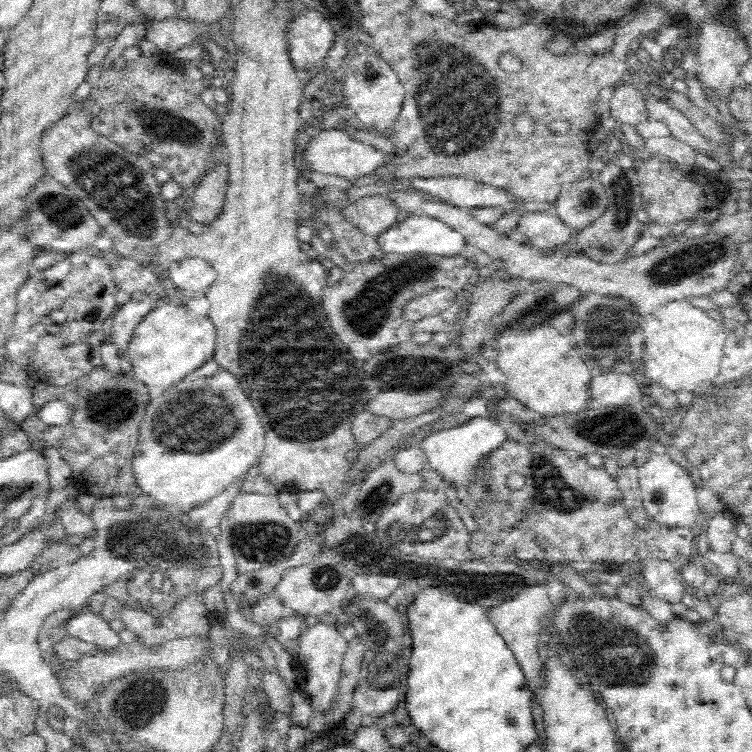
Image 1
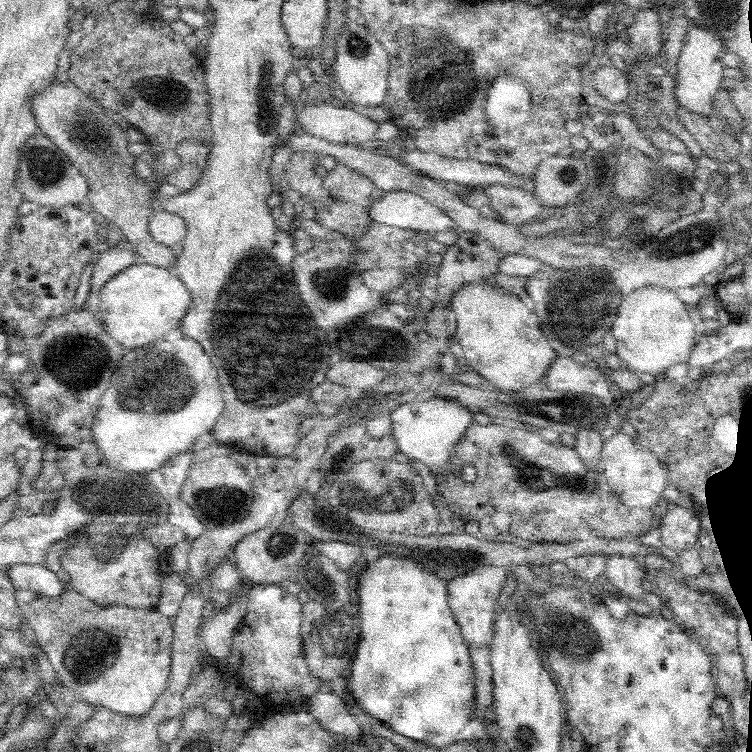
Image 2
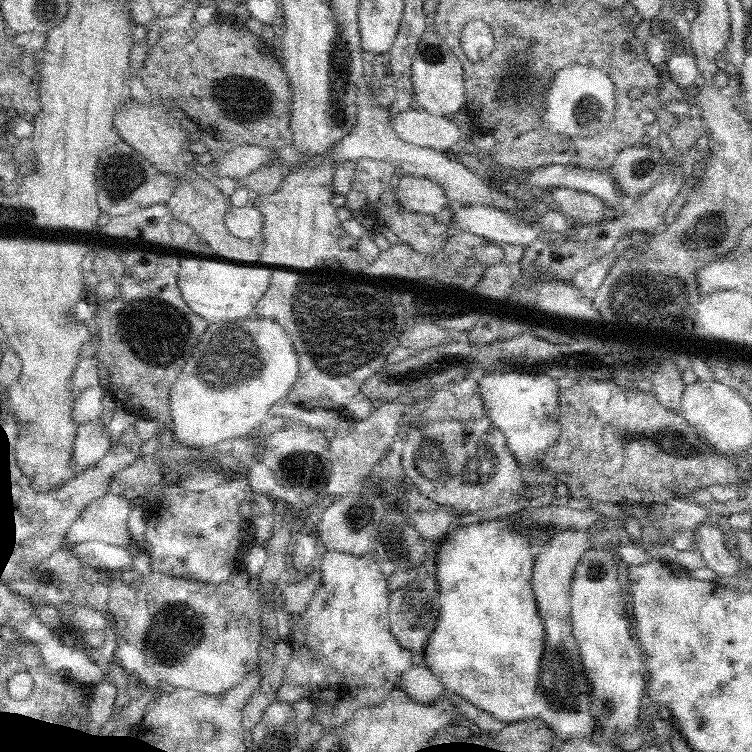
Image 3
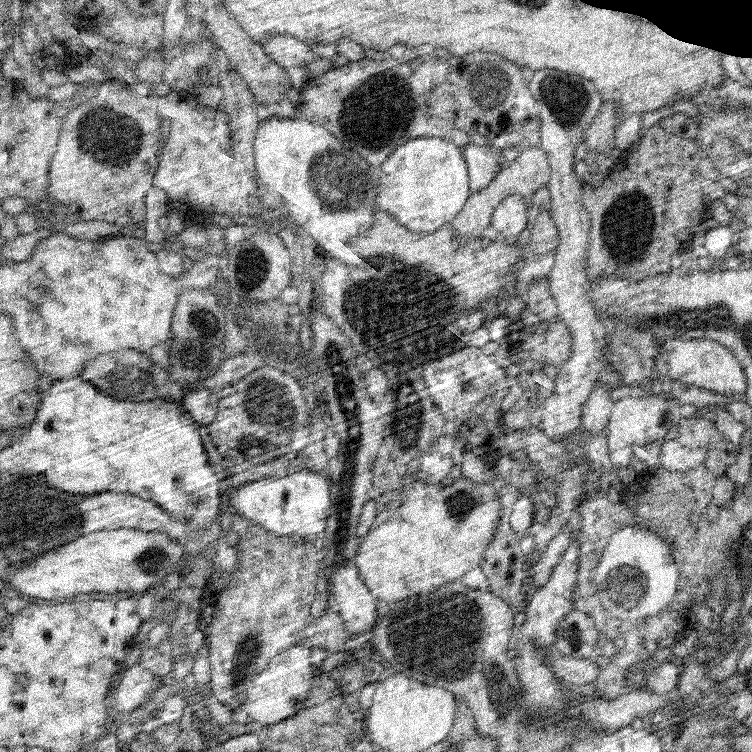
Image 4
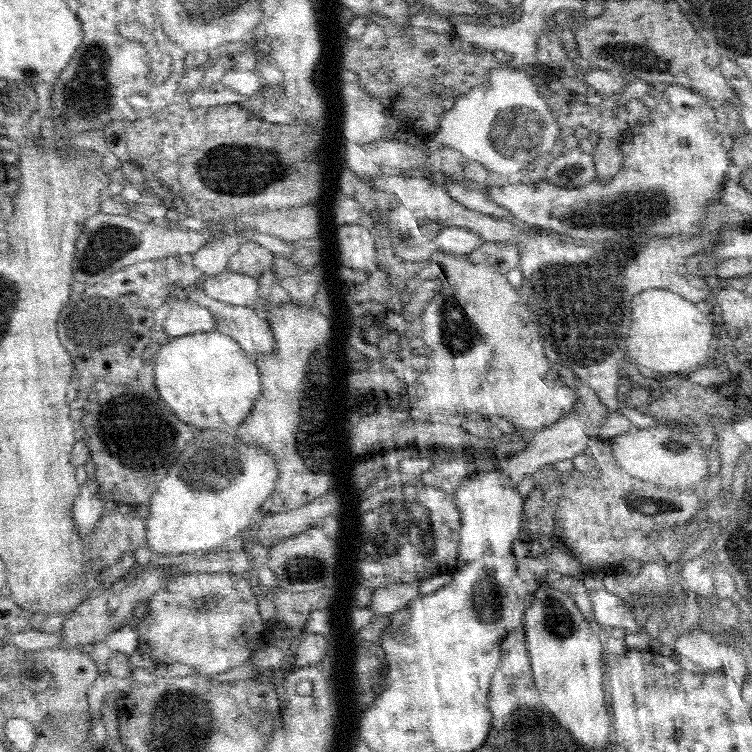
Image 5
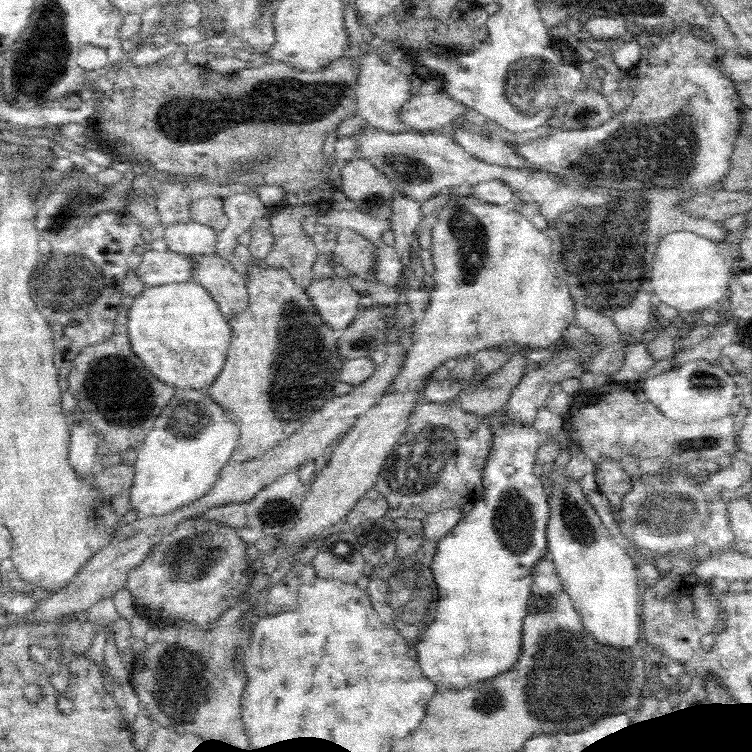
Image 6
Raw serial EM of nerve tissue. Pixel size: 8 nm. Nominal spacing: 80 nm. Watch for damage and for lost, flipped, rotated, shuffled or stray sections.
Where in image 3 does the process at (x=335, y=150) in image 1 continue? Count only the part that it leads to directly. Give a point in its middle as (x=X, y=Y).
(x=416, y=128)

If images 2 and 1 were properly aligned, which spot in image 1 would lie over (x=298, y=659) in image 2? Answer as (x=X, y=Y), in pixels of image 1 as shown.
(x=349, y=695)

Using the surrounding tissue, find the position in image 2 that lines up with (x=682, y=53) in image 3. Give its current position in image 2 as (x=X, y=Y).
(x=610, y=65)

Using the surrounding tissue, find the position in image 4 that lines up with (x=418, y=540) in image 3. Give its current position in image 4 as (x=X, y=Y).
(x=186, y=383)

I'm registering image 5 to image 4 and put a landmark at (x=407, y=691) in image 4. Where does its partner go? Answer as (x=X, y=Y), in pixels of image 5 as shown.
(x=641, y=336)

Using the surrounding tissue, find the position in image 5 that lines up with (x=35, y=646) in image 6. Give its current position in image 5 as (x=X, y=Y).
(x=26, y=685)

